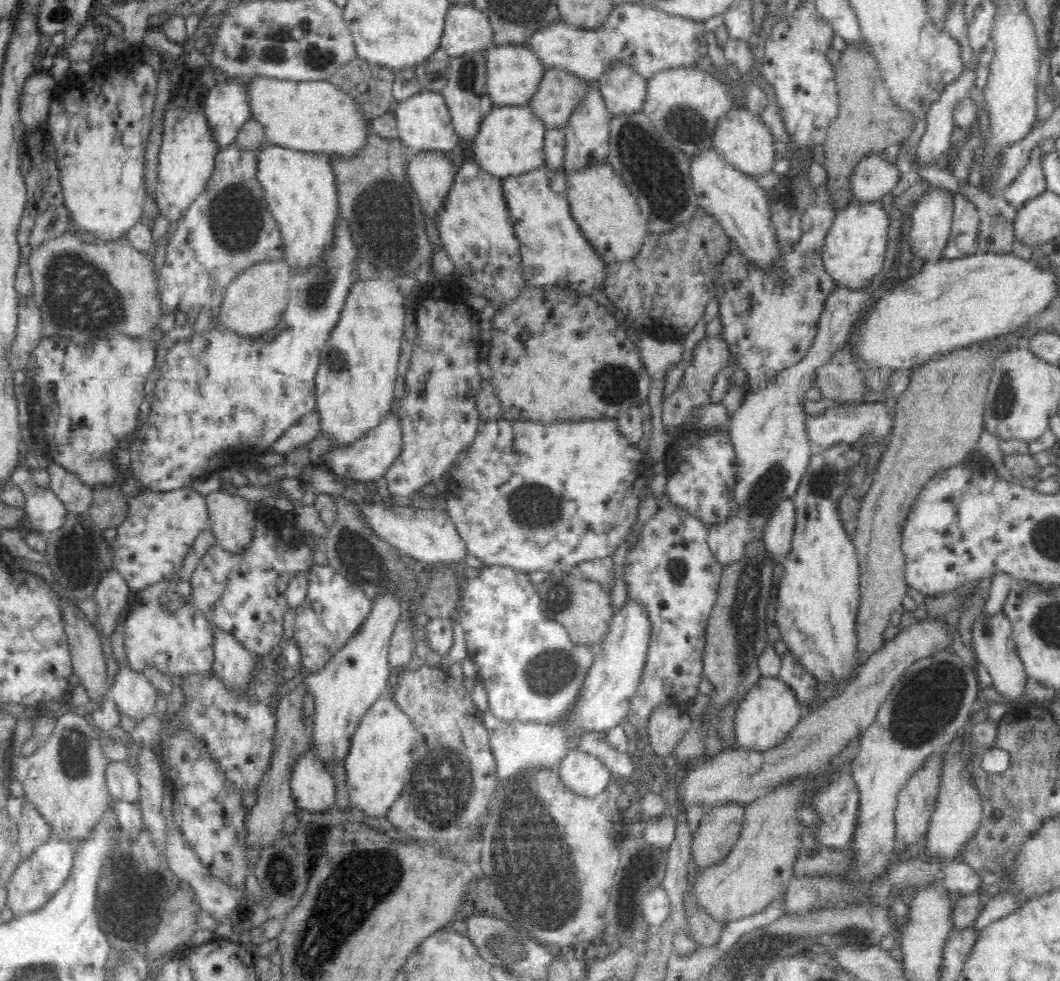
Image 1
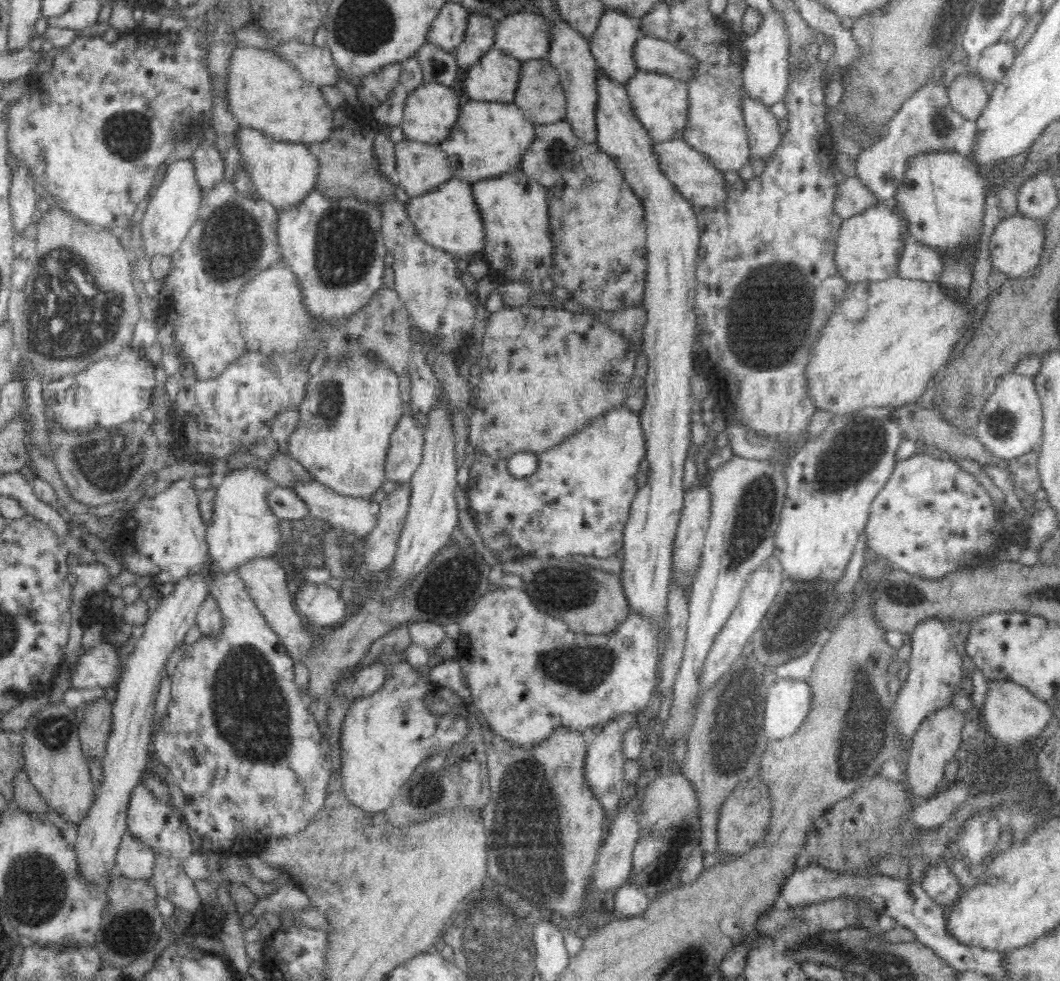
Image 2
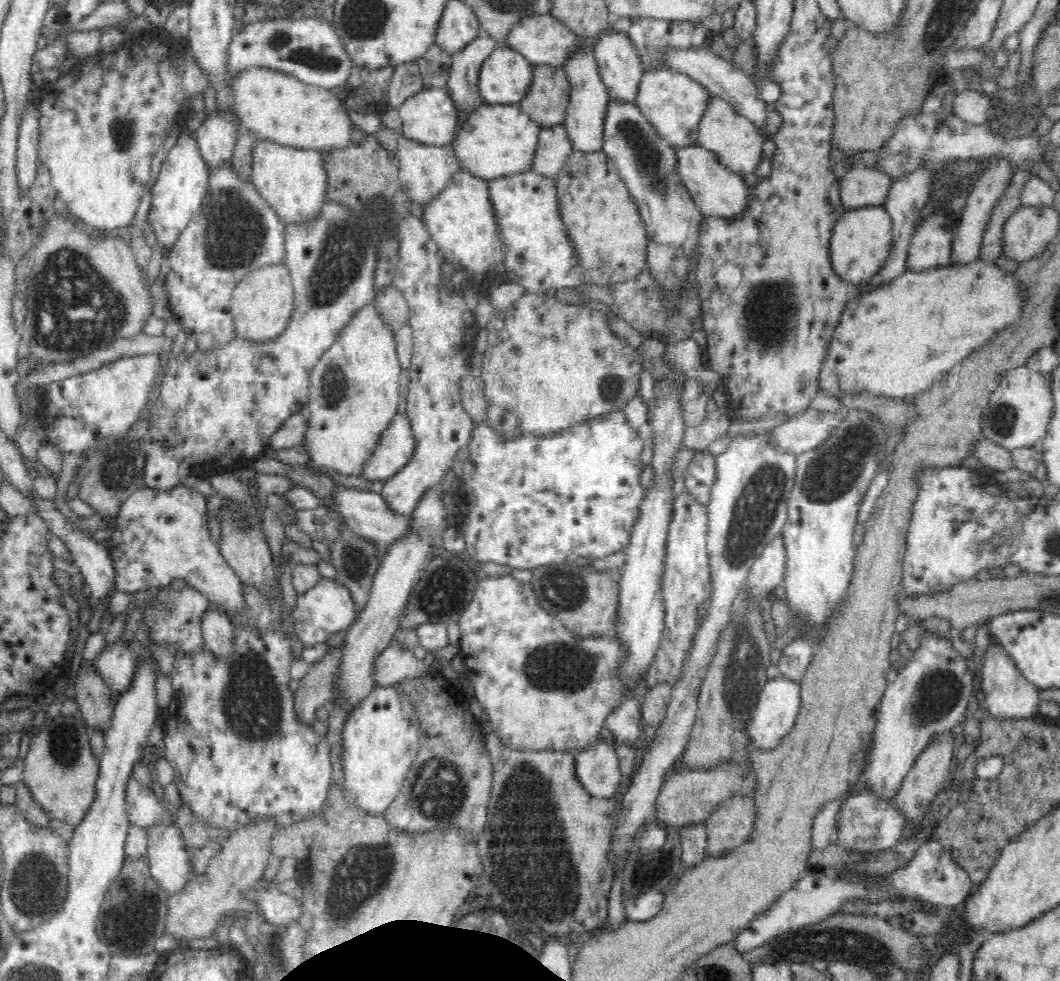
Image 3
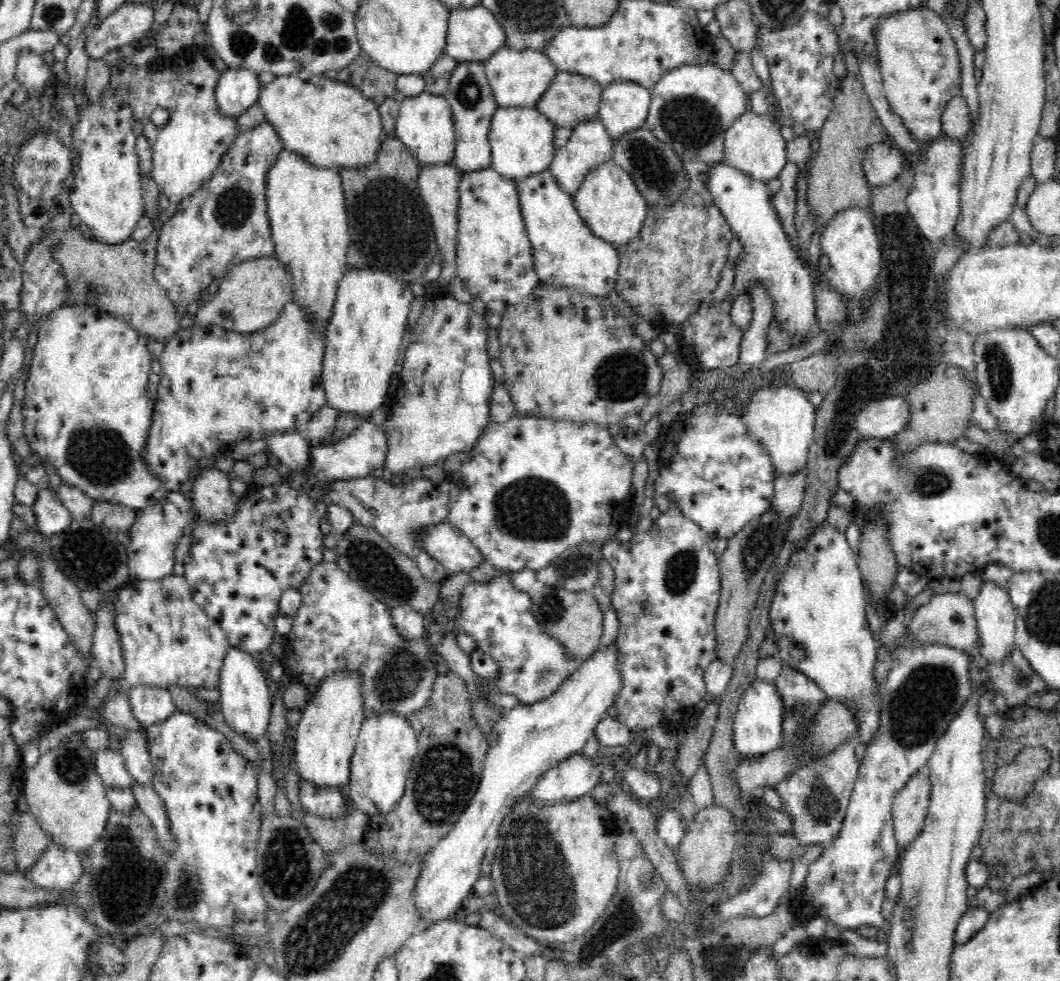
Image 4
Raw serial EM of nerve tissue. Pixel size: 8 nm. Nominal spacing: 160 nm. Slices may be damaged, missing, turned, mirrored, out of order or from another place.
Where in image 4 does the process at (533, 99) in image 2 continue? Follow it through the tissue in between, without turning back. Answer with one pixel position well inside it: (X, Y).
(572, 99)

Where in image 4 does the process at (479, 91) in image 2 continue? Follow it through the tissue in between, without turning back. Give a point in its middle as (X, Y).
(519, 79)

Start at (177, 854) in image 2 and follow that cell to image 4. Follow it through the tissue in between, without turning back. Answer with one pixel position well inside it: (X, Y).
(110, 766)

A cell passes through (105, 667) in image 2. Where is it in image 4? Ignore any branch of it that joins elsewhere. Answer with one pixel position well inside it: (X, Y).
(151, 704)

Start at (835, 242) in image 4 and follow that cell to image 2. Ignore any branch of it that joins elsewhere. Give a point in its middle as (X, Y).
(869, 247)

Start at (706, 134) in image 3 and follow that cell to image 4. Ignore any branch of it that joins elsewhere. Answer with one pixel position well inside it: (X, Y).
(754, 144)

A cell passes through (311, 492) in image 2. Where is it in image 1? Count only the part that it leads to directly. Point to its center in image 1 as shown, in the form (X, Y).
(430, 536)

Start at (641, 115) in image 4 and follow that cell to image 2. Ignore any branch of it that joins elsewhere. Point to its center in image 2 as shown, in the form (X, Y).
(613, 46)

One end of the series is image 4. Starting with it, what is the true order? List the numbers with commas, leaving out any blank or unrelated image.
4, 1, 3, 2

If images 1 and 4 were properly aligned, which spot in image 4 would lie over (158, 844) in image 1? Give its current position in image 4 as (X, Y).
(158, 844)

